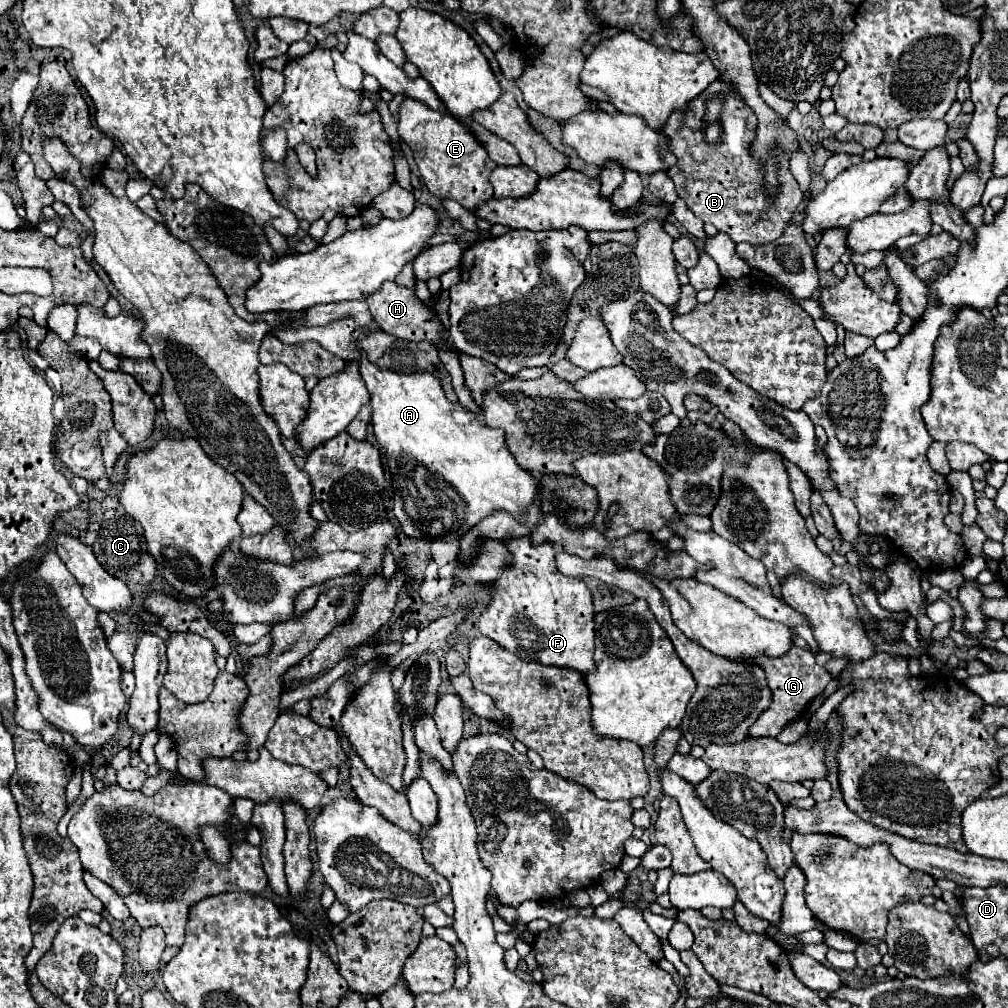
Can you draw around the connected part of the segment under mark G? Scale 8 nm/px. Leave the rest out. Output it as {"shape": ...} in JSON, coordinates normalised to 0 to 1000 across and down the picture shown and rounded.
{"shape":[[[785,642],[783,648],[779,652],[751,652],[749,658],[755,658],[755,662],[761,668],[761,676],[763,682],[767,686],[767,699],[745,719],[743,729],[761,729],[761,731],[771,731],[775,727],[775,723],[797,709],[797,705],[801,703],[801,699],[818,686],[820,678],[826,674],[814,660],[809,658],[809,650],[801,644],[793,644],[793,642]]]}

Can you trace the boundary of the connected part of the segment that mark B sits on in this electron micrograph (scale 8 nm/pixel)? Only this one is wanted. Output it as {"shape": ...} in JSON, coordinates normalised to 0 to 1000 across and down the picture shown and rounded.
{"shape":[[[707,80],[689,100],[684,102],[684,108],[680,112],[668,112],[658,128],[658,132],[666,138],[664,148],[672,154],[672,164],[662,170],[662,174],[668,178],[672,193],[682,201],[682,205],[693,215],[697,221],[709,223],[713,229],[721,231],[729,241],[745,241],[745,243],[763,243],[763,239],[771,239],[775,231],[779,229],[779,221],[787,215],[791,209],[797,191],[789,180],[789,176],[783,172],[783,158],[775,154],[775,170],[773,170],[773,197],[769,201],[761,201],[757,191],[757,170],[751,160],[743,154],[743,144],[749,136],[751,128],[751,116],[745,112],[745,108],[727,92],[727,88],[717,80]]]}

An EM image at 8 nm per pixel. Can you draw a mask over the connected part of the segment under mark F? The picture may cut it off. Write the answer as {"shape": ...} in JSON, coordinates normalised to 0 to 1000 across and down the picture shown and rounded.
{"shape":[[[511,533],[509,537],[503,537],[503,545],[509,551],[509,561],[497,570],[493,578],[489,578],[489,594],[485,602],[477,608],[475,614],[475,626],[477,630],[493,636],[503,646],[511,648],[513,652],[521,656],[533,656],[539,660],[549,662],[561,662],[561,664],[572,664],[576,670],[586,668],[592,664],[588,656],[590,648],[590,620],[588,620],[588,592],[582,580],[572,572],[557,570],[551,564],[551,545],[547,539],[537,539],[533,543],[527,541],[525,533]]]}

